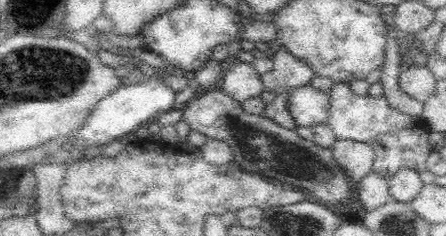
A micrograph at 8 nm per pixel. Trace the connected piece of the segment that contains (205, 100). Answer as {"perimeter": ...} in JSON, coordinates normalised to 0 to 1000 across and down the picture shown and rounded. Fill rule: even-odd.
{"perimeter":[[[500,377],[430,415],[410,458],[408,504],[426,547],[507,602],[522,653],[520,686],[543,720],[578,729],[599,758],[684,805],[697,843],[735,877],[785,873],[780,856],[789,839],[791,775],[749,678],[740,627],[722,627],[673,581],[659,547],[635,542],[601,492],[561,479]]]}

